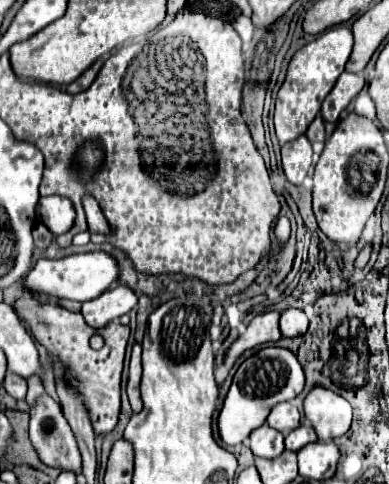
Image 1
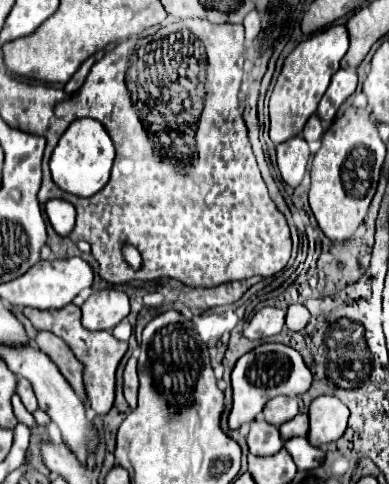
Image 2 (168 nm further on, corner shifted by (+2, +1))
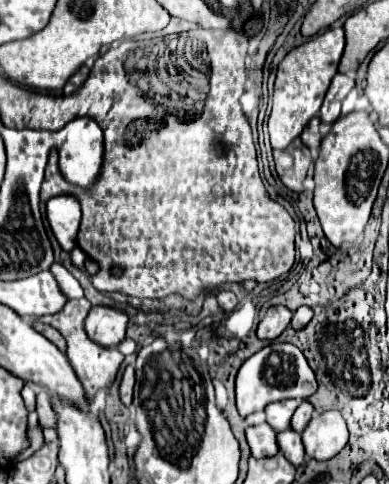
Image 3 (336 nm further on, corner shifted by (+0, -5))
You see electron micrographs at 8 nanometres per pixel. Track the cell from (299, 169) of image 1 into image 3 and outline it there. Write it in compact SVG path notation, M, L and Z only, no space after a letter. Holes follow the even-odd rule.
M296 138L288 148L274 150L274 162L282 184L292 192L302 192L302 182L306 178L308 166L312 164L310 150L302 144L302 140Z

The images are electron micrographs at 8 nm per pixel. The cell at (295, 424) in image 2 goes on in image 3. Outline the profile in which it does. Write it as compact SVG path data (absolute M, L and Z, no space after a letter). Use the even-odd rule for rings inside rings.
M304 400L304 402L296 408L296 412L294 412L294 416L292 416L292 428L294 428L296 432L302 432L302 430L308 426L308 422L310 422L312 412L314 412L314 406L312 406L308 400Z

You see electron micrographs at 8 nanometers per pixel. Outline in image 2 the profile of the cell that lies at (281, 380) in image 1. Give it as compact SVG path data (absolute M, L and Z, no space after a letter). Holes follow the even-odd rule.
M260 344L242 358L238 358L232 370L232 410L228 414L228 428L238 430L242 424L252 422L274 396L300 396L312 384L312 372L304 364L302 356L284 344Z

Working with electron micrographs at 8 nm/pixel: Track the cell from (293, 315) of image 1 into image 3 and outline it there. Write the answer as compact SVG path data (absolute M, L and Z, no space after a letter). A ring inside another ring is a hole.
M300 306L300 308L294 312L294 318L292 318L290 326L292 326L294 330L302 330L310 320L312 320L312 308L310 308L310 306Z

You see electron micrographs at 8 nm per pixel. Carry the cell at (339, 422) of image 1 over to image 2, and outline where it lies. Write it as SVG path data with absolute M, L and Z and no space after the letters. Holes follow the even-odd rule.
M318 396L308 408L310 434L308 440L314 446L322 446L338 440L348 424L350 410L334 396Z

